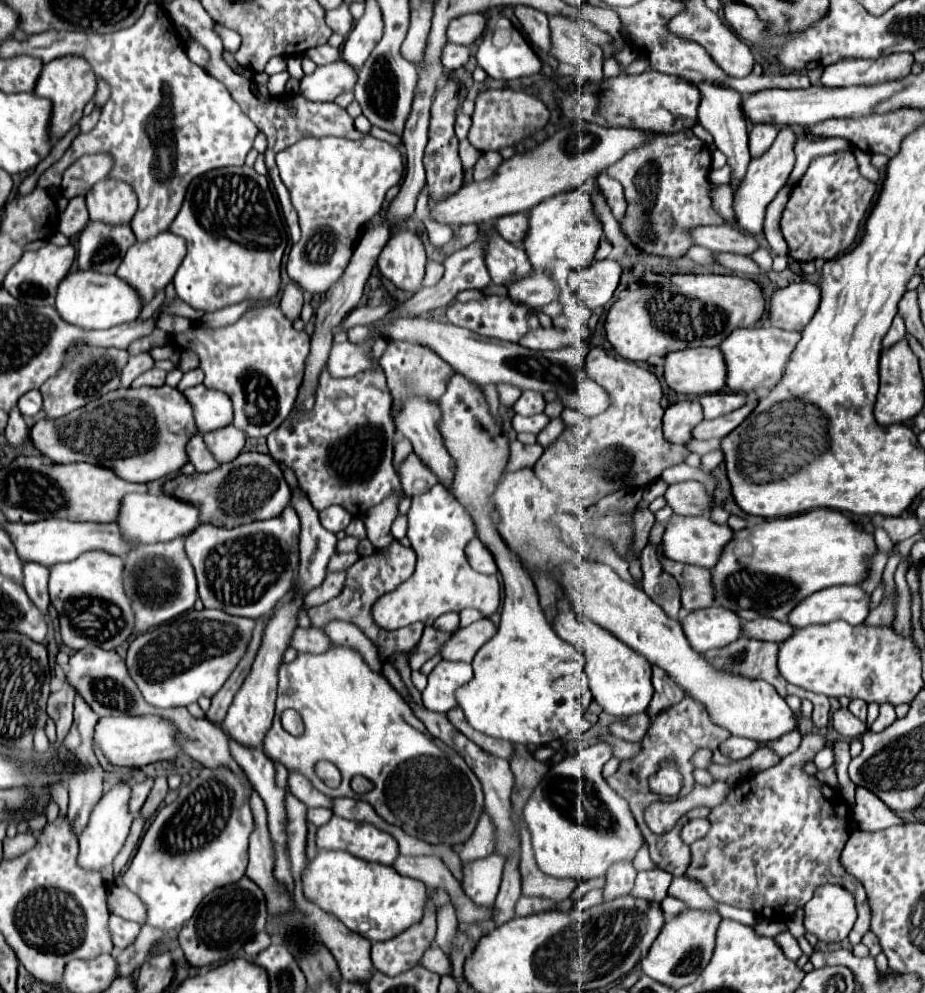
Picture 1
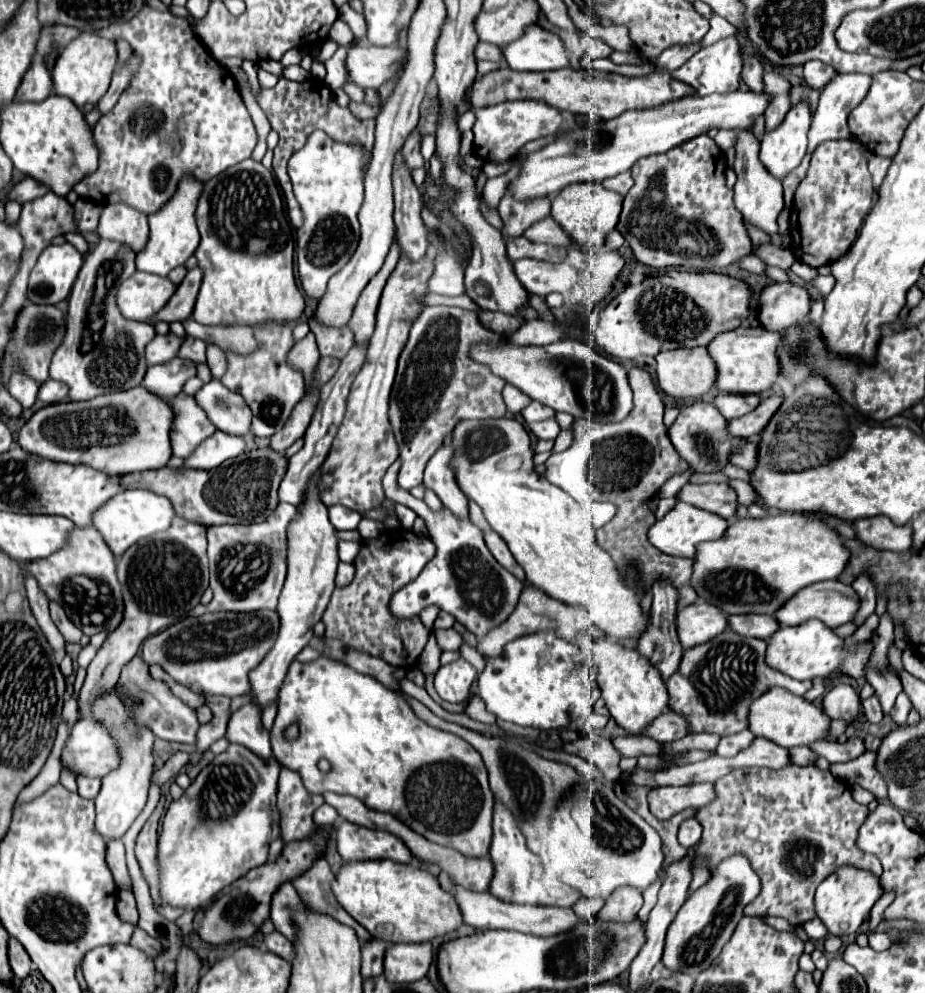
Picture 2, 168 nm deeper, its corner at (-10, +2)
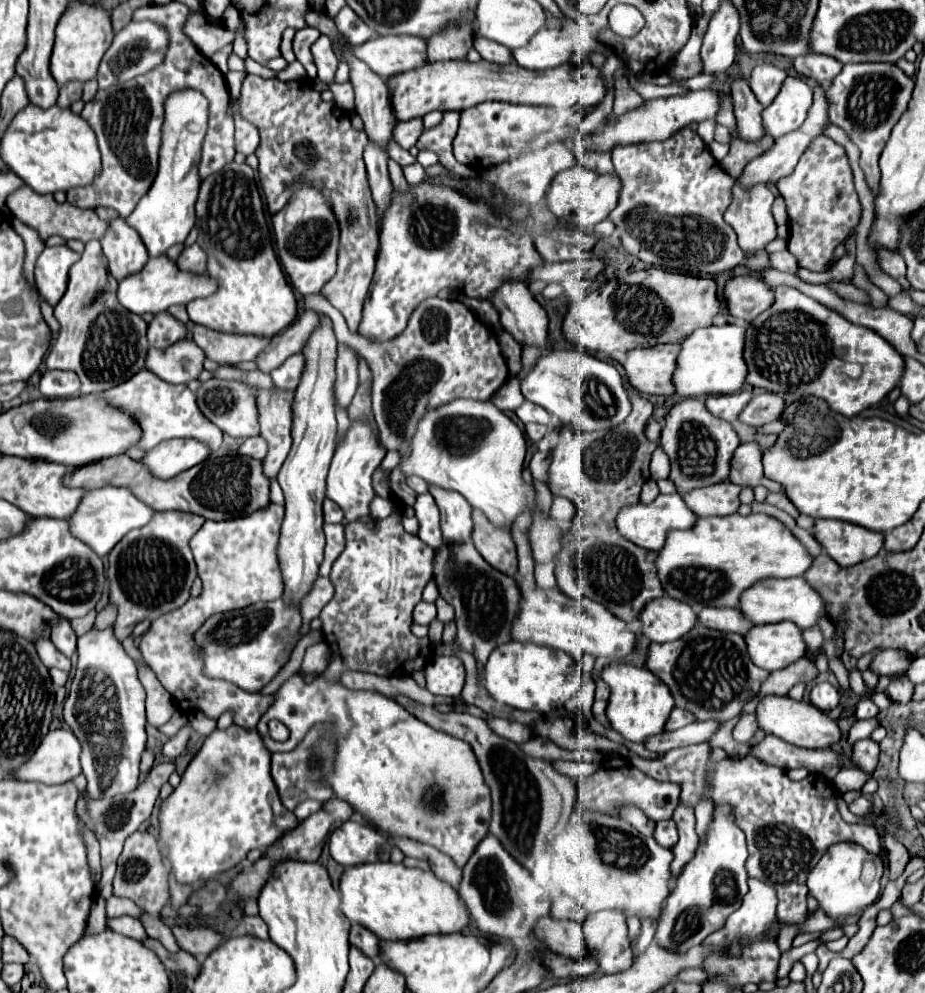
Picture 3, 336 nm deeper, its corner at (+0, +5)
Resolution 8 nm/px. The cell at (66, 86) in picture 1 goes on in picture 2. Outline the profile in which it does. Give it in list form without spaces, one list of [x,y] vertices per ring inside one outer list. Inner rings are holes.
[[[84,32],[78,38],[74,38],[56,58],[52,68],[54,92],[70,98],[78,108],[84,108],[84,104],[96,104],[106,94],[114,68],[116,68],[116,46],[110,44],[110,40],[106,38]]]

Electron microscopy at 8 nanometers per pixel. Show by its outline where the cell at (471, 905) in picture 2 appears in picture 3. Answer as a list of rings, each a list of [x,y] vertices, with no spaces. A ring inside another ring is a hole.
[[[544,917],[538,921],[534,935],[538,935],[554,953],[580,961],[586,957],[586,941],[582,925],[574,921],[552,921]]]

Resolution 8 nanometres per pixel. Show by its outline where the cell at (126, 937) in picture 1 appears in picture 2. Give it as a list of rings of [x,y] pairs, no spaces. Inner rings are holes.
[[[140,926],[134,928],[134,934],[132,934],[132,938],[130,938],[130,944],[132,944],[134,948],[146,952],[148,956],[156,956],[158,950],[160,950],[160,942],[158,942],[156,938],[148,936]]]

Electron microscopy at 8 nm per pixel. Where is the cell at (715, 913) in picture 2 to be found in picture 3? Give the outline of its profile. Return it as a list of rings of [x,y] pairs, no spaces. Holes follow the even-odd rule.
[[[716,805],[712,813],[712,823],[708,825],[706,835],[698,841],[694,857],[674,879],[656,929],[658,945],[676,953],[684,953],[690,947],[700,945],[710,933],[720,929],[728,915],[736,907],[740,907],[744,895],[748,893],[748,873],[744,867],[746,857],[746,839],[742,829],[734,823],[732,807]]]

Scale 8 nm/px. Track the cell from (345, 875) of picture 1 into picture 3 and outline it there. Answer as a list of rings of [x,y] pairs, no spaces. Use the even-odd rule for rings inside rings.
[[[378,861],[346,869],[340,879],[340,897],[344,915],[384,941],[418,939],[430,933],[458,933],[470,923],[470,913],[456,889],[436,879],[432,871],[410,869],[402,863]]]

